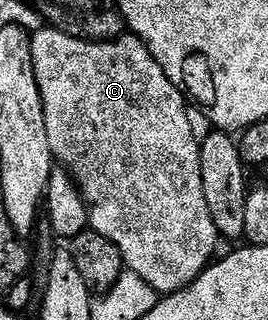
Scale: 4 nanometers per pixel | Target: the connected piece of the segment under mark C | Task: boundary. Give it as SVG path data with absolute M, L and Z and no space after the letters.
M44 26L40 31L33 31L31 37L34 72L38 78L46 118L46 138L50 142L53 157L72 177L89 207L88 222L91 231L102 234L102 238L110 238L110 242L114 242L114 246L118 246L122 254L125 269L138 274L138 278L142 278L142 282L146 282L157 294L171 294L187 288L203 274L209 264L213 263L217 255L215 252L218 233L214 226L214 218L210 218L210 209L206 207L206 194L202 191L200 142L195 140L193 131L190 130L185 93L176 88L174 82L170 82L170 78L166 78L162 66L158 66L148 47L137 36L125 34L116 40L83 40L70 34L62 34L51 26Z

